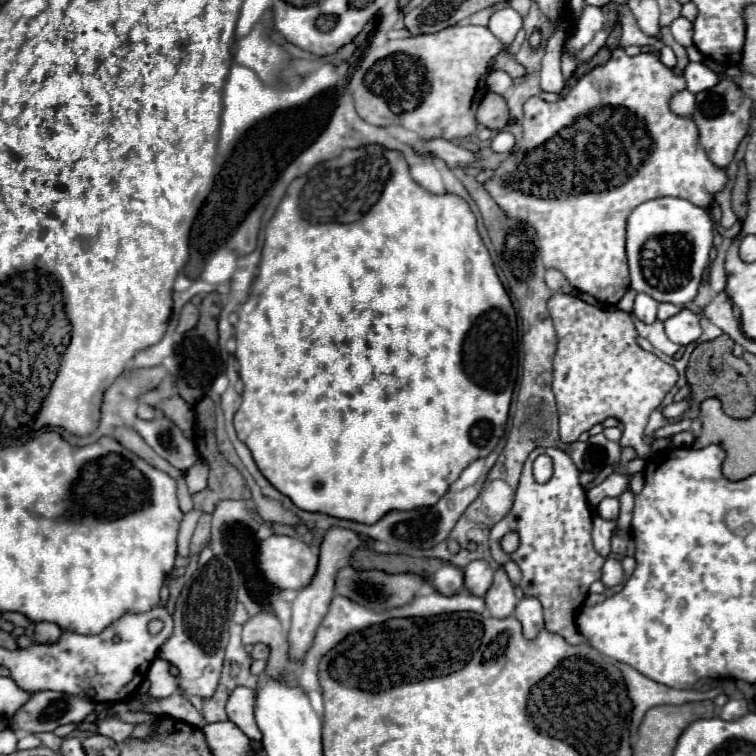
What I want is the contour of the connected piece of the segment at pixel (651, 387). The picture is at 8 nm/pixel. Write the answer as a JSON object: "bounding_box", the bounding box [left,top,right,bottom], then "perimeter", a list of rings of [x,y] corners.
{"bounding_box":[548,292,676,460],"perimeter":[[[560,292],[548,300],[548,312],[558,334],[552,390],[560,414],[560,440],[576,442],[582,432],[612,416],[624,424],[622,446],[632,446],[646,460],[650,446],[644,440],[644,428],[648,416],[676,384],[676,368],[638,346],[638,332],[628,312],[608,312]]]}

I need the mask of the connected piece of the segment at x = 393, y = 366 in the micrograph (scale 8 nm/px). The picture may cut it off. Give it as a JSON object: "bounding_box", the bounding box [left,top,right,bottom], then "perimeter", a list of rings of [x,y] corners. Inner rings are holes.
{"bounding_box":[234,144,518,524],"perimeter":[[[370,144],[370,146],[360,146],[354,150],[344,150],[338,158],[330,158],[322,164],[318,164],[316,168],[312,168],[306,176],[300,176],[296,180],[292,180],[292,184],[288,186],[282,202],[278,204],[272,220],[266,226],[266,242],[262,248],[262,260],[260,260],[260,272],[252,284],[250,296],[248,300],[238,308],[238,322],[234,324],[236,328],[236,360],[240,364],[240,380],[244,382],[244,392],[242,392],[242,404],[234,416],[234,428],[238,432],[238,438],[250,448],[260,472],[282,492],[286,494],[298,508],[308,510],[308,512],[322,512],[322,514],[330,514],[342,520],[356,520],[362,524],[374,524],[378,522],[386,512],[390,510],[414,510],[420,506],[430,506],[436,504],[446,490],[450,488],[450,484],[460,476],[460,472],[476,458],[484,458],[488,456],[494,446],[498,444],[498,440],[504,434],[504,426],[508,420],[508,408],[510,408],[510,398],[512,398],[512,390],[516,384],[516,368],[518,368],[518,330],[516,330],[516,312],[512,306],[512,300],[508,296],[508,292],[504,290],[492,258],[482,242],[482,236],[478,232],[476,226],[476,216],[472,214],[468,202],[456,194],[432,194],[428,190],[424,190],[422,186],[418,186],[408,170],[408,164],[402,156],[402,152],[398,150],[390,150],[378,144]]]}

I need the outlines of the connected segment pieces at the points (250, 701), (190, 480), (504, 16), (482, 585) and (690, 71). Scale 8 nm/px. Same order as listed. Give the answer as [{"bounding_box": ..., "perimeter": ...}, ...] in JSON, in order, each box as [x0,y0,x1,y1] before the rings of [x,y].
[{"bounding_box":[226,688,262,740],"perimeter":[[[236,688],[226,704],[228,718],[250,738],[250,740],[262,740],[262,732],[256,726],[254,720],[254,704],[256,704],[256,692],[250,688]]]},{"bounding_box":[184,460,208,494],"perimeter":[[[198,460],[194,466],[190,466],[184,472],[184,476],[186,476],[188,492],[196,494],[196,492],[200,492],[200,490],[204,490],[208,486],[206,484],[206,480],[208,480],[208,464],[204,460]]]},{"bounding_box":[488,6,522,50],"perimeter":[[[506,6],[506,8],[492,14],[488,28],[502,42],[504,50],[508,50],[516,38],[516,32],[522,28],[522,18],[514,8]]]},{"bounding_box":[464,560,494,596],"perimeter":[[[472,560],[464,568],[464,588],[474,596],[484,596],[492,584],[494,570],[486,560]]]},{"bounding_box":[684,62,718,94],"perimeter":[[[690,62],[686,66],[686,70],[684,70],[684,78],[688,82],[688,90],[694,92],[694,94],[698,94],[702,90],[710,90],[710,88],[714,88],[718,84],[718,74],[712,72],[702,62],[698,62],[698,64]]]}]

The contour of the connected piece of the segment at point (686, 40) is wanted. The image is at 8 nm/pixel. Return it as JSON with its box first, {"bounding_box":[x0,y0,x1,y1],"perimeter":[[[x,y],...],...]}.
{"bounding_box":[670,16,694,48],"perimeter":[[[684,16],[676,18],[676,20],[670,24],[670,30],[672,30],[676,42],[682,44],[684,48],[688,48],[688,46],[694,44],[694,42],[692,42],[692,34],[694,34],[694,32],[692,32],[692,22],[686,20]]]}

